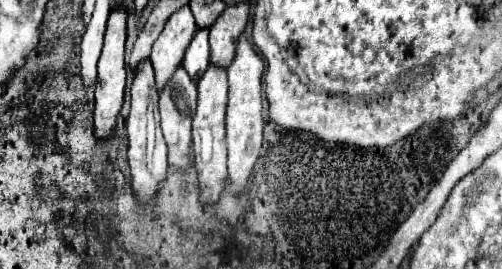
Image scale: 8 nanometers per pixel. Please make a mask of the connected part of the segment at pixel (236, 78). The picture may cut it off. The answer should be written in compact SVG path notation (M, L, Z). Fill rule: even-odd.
M242 34L236 46L236 56L232 60L232 66L228 66L230 98L228 98L228 112L226 112L226 142L228 142L228 176L232 182L234 194L238 194L244 188L262 146L262 130L264 130L262 98L260 98L262 72L264 72L264 60L254 52L246 36Z

